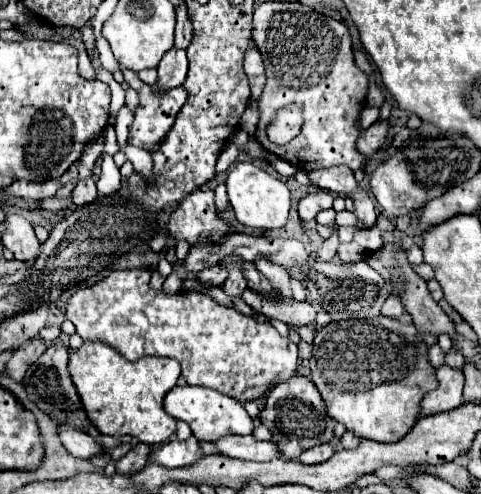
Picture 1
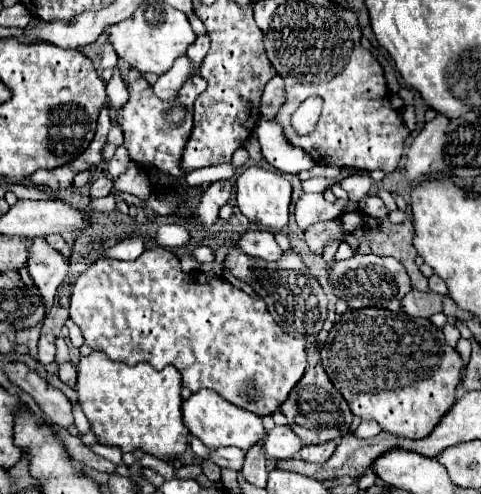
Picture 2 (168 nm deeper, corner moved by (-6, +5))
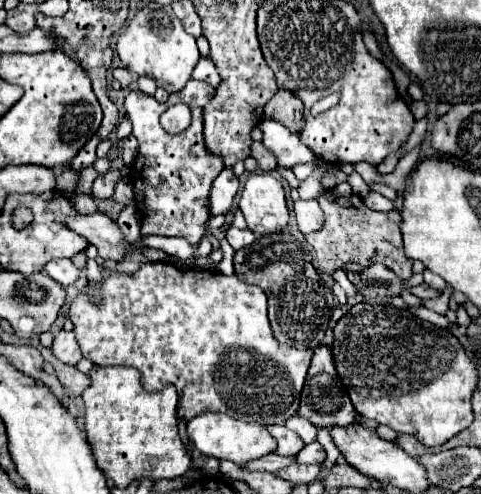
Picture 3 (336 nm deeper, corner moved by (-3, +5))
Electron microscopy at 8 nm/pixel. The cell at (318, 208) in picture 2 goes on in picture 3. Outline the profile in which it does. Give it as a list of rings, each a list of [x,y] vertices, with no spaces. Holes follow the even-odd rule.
[[[311,199],[311,201],[295,201],[295,217],[297,217],[297,225],[301,229],[303,235],[307,233],[313,233],[313,231],[319,231],[325,223],[325,217],[323,217],[323,211],[317,203],[317,199]]]

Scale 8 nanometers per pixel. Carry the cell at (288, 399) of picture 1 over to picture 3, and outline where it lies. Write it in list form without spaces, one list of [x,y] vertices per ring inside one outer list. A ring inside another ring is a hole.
[[[319,345],[315,349],[315,355],[311,359],[311,367],[309,367],[309,375],[307,375],[307,383],[305,389],[301,393],[301,405],[297,411],[301,417],[309,419],[315,427],[347,427],[355,421],[357,411],[353,409],[353,403],[347,395],[347,391],[343,389],[337,369],[333,367],[333,355],[331,355],[331,347],[329,345]]]

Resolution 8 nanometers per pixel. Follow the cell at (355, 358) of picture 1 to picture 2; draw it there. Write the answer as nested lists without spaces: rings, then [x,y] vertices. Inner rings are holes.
[[[374,307],[346,311],[340,315],[328,333],[320,357],[320,363],[332,385],[344,395],[346,403],[350,403],[348,407],[352,415],[372,419],[380,423],[382,431],[408,439],[426,437],[436,427],[440,417],[452,407],[456,399],[456,387],[460,383],[460,371],[464,367],[456,349],[446,345],[442,331],[434,327],[430,319],[416,319],[404,311],[386,311]]]

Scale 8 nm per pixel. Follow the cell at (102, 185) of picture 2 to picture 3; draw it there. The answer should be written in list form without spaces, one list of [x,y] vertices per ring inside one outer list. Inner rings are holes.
[[[111,169],[103,175],[99,175],[95,181],[93,181],[93,197],[97,199],[111,199],[113,193],[115,193],[115,185],[119,179],[127,177],[127,173],[123,169]]]

